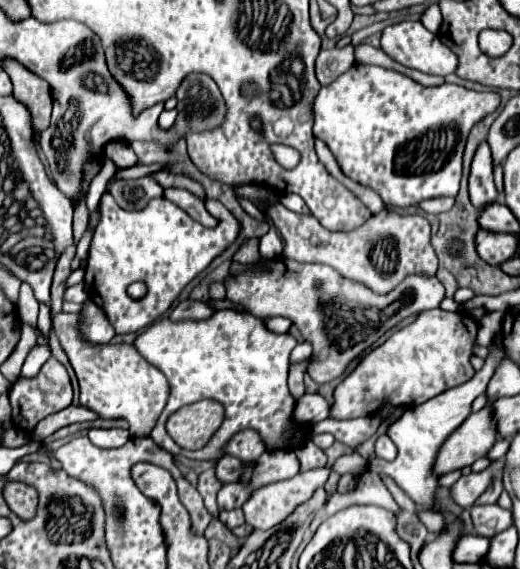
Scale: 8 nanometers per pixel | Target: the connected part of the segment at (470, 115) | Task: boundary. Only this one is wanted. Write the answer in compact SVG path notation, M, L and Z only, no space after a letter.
M355 64L351 68L351 72L341 74L335 82L331 82L329 86L323 86L313 102L313 114L315 114L315 126L313 126L313 134L315 138L323 140L329 150L333 152L339 168L343 170L345 176L349 176L353 182L373 188L383 202L389 208L409 208L409 206L419 206L419 202L429 200L429 198L439 198L439 196L457 196L459 194L459 184L461 184L461 172L463 172L463 150L467 144L467 136L471 132L471 128L481 122L487 114L495 112L501 104L501 96L497 92L477 92L477 90L469 90L465 86L459 84L441 84L441 86L421 86L419 82L411 80L405 74L393 72L393 70L385 70L379 66L363 66L363 64Z

